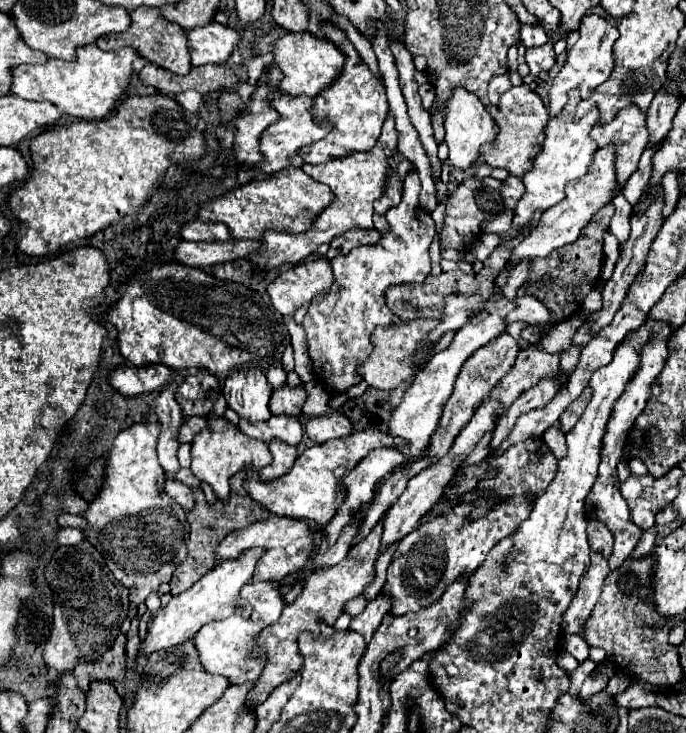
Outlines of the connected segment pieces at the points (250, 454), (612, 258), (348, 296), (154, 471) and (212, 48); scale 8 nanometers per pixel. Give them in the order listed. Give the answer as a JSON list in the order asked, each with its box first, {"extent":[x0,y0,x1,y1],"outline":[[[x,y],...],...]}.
[{"extent":[190,416,272,502],"outline":[[[208,416],[208,418],[210,418],[208,430],[204,430],[202,434],[196,434],[192,440],[190,470],[200,482],[206,482],[212,486],[218,500],[228,502],[230,500],[230,478],[244,468],[258,470],[258,468],[268,466],[272,462],[272,454],[266,442],[262,444],[262,442],[254,442],[252,438],[246,438],[246,434],[242,434],[226,418],[218,418],[218,416]]]},{"extent":[600,232,620,282],"outline":[[[606,232],[606,238],[604,238],[604,268],[602,268],[602,274],[600,274],[600,278],[604,282],[612,276],[612,270],[614,270],[614,264],[618,262],[618,258],[620,258],[618,240],[612,232]]]},{"extent":[302,172,436,394],"outline":[[[412,172],[404,180],[404,194],[400,206],[386,212],[390,232],[374,246],[362,246],[350,254],[334,258],[334,286],[310,302],[302,328],[308,336],[308,356],[312,360],[312,374],[330,392],[340,394],[350,386],[362,382],[358,366],[372,354],[372,332],[376,326],[394,324],[394,312],[386,306],[386,290],[396,284],[422,284],[430,276],[428,248],[434,240],[436,228],[430,214],[418,208],[420,180]]]},{"extent":[84,422,190,604],"outline":[[[146,422],[146,424],[132,424],[128,430],[122,430],[114,438],[114,446],[108,454],[106,464],[106,482],[100,494],[88,504],[88,512],[84,518],[88,520],[88,530],[84,530],[86,538],[102,552],[106,558],[106,566],[110,566],[112,574],[130,590],[130,602],[144,604],[152,592],[158,592],[162,582],[170,582],[174,570],[186,560],[188,554],[188,536],[190,536],[190,522],[186,520],[186,512],[178,506],[166,492],[164,482],[166,474],[158,462],[156,444],[160,436],[160,422]]]},{"extent":[188,22,240,66],"outline":[[[212,22],[210,26],[190,30],[188,40],[192,66],[224,64],[240,44],[240,34],[230,26]]]}]

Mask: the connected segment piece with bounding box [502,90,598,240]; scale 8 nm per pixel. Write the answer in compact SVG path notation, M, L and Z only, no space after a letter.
M572 90L568 94L568 104L562 108L562 112L558 116L554 116L548 126L546 126L546 142L544 142L544 150L534 158L534 166L530 172L526 172L522 176L522 182L526 186L526 194L520 198L520 202L514 208L514 224L512 230L502 234L502 240L508 240L514 236L514 232L518 228L522 228L524 224L528 224L532 220L532 214L536 210L548 210L550 206L554 206L556 202L560 202L566 196L566 184L580 180L582 176L588 174L590 164L594 160L594 154L598 150L596 142L592 140L590 132L594 128L594 124L598 122L598 108L594 106L586 116L582 116L580 120L574 120L574 110L580 102L580 94L578 90Z

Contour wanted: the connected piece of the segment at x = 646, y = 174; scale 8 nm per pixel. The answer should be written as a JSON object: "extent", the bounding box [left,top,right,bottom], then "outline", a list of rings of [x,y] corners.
{"extent":[622,142,662,204],"outline":[[[656,142],[656,144],[650,144],[642,158],[640,158],[640,164],[638,164],[638,170],[626,180],[626,184],[622,186],[622,194],[626,196],[626,200],[630,204],[638,204],[640,198],[644,196],[644,190],[648,186],[648,180],[652,176],[652,156],[656,154],[656,150],[662,146],[662,142]]]}

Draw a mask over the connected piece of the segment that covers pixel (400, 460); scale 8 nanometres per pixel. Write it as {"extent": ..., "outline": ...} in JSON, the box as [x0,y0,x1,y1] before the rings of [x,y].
{"extent":[320,448,406,544],"outline":[[[378,448],[378,450],[370,452],[358,464],[358,468],[354,468],[350,474],[346,474],[346,478],[344,478],[346,502],[340,506],[340,510],[336,512],[336,516],[332,518],[332,522],[328,522],[326,526],[320,528],[322,534],[328,536],[330,544],[336,542],[336,538],[340,536],[342,526],[350,520],[350,516],[354,512],[358,512],[358,508],[364,502],[372,500],[374,486],[382,478],[386,478],[394,468],[400,468],[404,462],[406,462],[406,456],[402,456],[398,450]]]}

